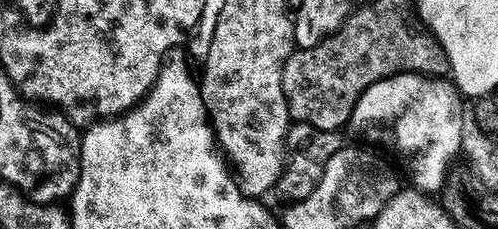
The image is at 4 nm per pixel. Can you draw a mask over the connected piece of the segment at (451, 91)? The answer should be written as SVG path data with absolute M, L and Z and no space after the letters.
M397 72L394 76L368 86L368 90L360 94L350 115L348 128L349 131L354 131L356 135L363 136L374 144L383 144L384 147L391 148L406 163L406 168L410 171L409 183L417 191L438 194L448 183L448 177L451 175L450 163L456 158L459 159L462 151L460 146L460 118L464 111L462 103L464 103L462 93L449 79L417 76L414 72Z

